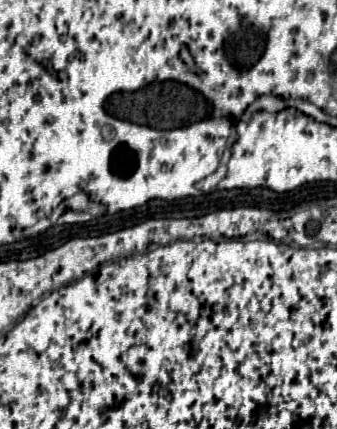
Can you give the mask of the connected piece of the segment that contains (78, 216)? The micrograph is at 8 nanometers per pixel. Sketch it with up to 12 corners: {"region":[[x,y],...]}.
{"region":[[64,210],[57,224],[85,223],[89,213]]}

